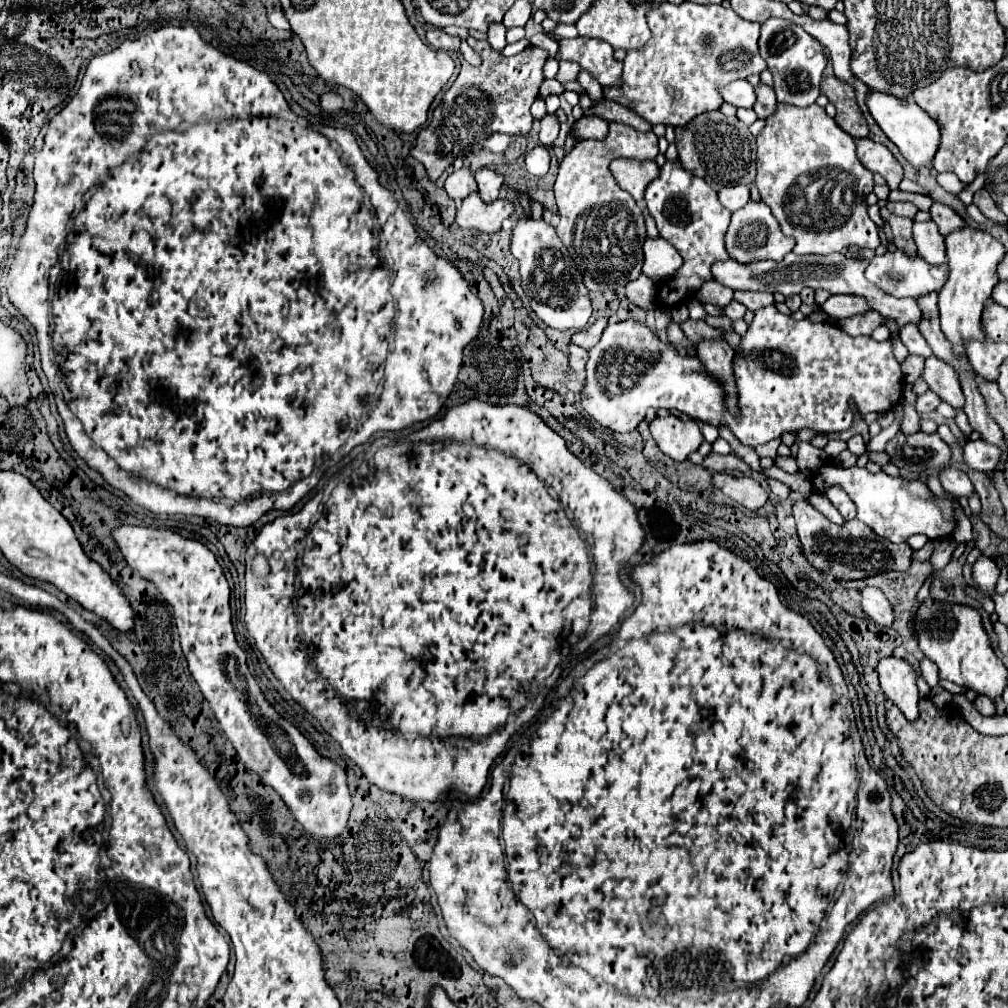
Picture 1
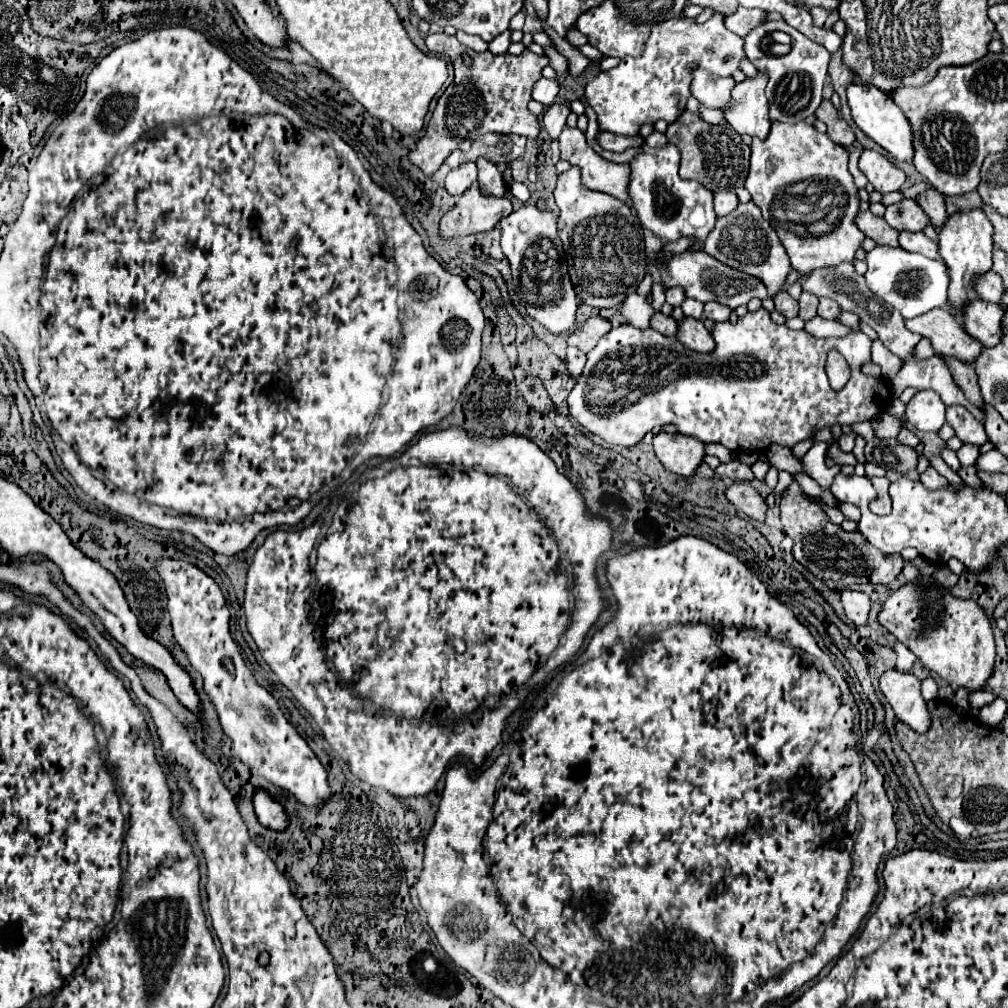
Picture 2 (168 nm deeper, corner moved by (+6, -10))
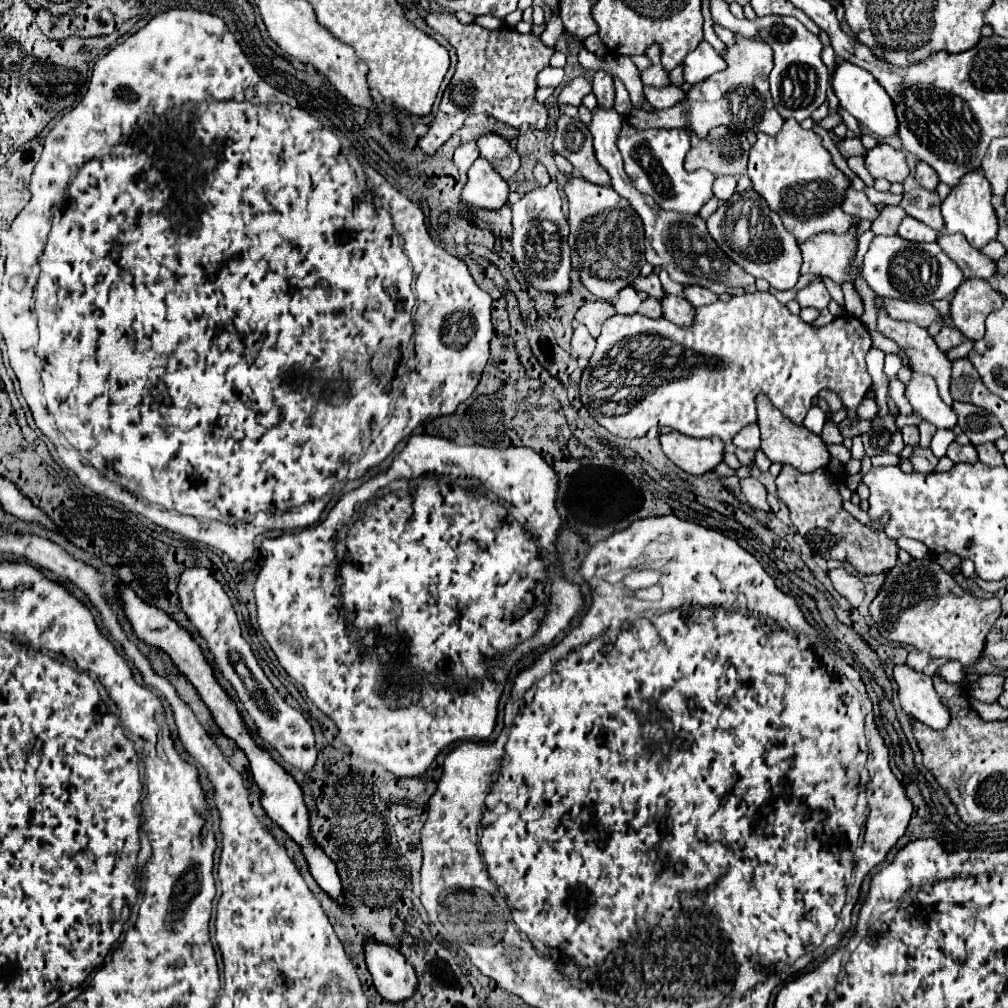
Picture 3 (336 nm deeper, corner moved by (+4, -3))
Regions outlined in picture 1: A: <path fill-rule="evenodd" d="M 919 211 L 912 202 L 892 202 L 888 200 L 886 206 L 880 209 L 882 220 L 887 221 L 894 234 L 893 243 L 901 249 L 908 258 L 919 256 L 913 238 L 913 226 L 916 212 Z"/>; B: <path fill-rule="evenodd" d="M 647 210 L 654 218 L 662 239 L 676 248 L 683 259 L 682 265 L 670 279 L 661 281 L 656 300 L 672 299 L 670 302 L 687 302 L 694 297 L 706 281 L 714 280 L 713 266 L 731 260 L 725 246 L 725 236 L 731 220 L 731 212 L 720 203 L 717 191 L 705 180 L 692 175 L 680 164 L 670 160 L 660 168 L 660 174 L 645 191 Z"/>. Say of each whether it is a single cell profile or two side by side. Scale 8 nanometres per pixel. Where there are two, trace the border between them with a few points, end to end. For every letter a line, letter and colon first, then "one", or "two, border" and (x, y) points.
A: two, border (885, 208), (894, 214), (912, 219)
B: one

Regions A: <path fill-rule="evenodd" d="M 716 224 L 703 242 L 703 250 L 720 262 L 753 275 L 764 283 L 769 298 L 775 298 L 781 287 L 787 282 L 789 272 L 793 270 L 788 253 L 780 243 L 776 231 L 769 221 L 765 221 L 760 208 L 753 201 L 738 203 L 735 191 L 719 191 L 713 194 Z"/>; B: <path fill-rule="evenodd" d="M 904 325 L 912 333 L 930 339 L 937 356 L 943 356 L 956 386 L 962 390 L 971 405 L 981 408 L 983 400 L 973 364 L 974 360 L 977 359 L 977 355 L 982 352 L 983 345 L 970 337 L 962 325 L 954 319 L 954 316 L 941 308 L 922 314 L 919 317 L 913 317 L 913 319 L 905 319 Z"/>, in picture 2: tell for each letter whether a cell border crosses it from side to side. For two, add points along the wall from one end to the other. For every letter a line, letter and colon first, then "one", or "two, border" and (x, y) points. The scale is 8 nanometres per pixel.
A: two, border (739, 203), (729, 213), (717, 217)
B: two, border (943, 356), (955, 356), (972, 364)

